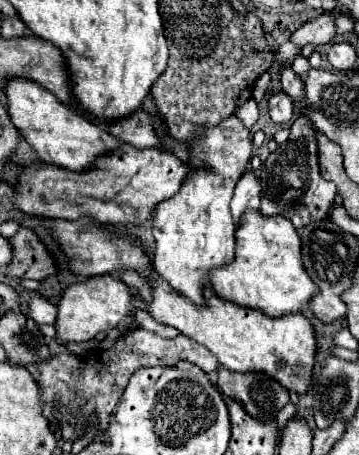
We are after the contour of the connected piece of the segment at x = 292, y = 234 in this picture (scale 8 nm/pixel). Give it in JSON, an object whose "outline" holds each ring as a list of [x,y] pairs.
{"outline":[[[247,210],[241,218],[235,262],[211,272],[211,286],[219,298],[259,310],[269,318],[297,314],[317,294],[317,286],[303,266],[301,238],[295,226],[283,216],[263,218],[255,210]]]}

